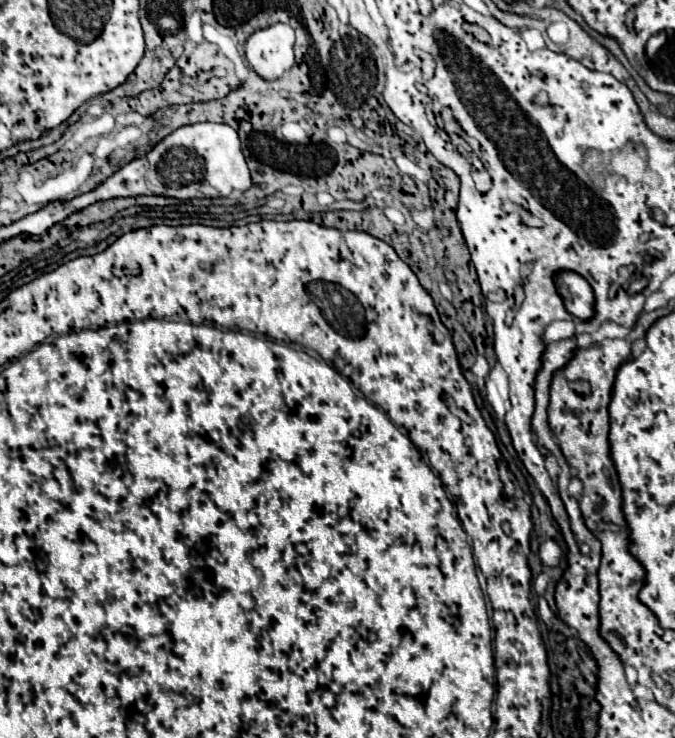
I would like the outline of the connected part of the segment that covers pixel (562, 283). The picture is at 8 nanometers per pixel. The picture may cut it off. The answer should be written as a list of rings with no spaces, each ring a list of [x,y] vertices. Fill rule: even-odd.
[[[563,271],[555,275],[555,285],[559,295],[565,301],[565,309],[581,321],[589,321],[595,317],[595,295],[591,291],[591,285],[571,271]]]

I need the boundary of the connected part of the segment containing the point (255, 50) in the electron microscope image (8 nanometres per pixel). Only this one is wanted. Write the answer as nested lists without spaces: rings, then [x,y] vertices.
[[[285,23],[255,31],[245,45],[245,57],[263,79],[279,79],[295,64],[295,33]]]

